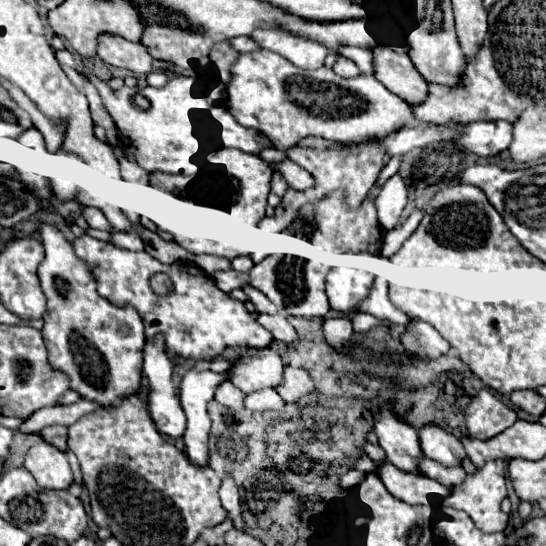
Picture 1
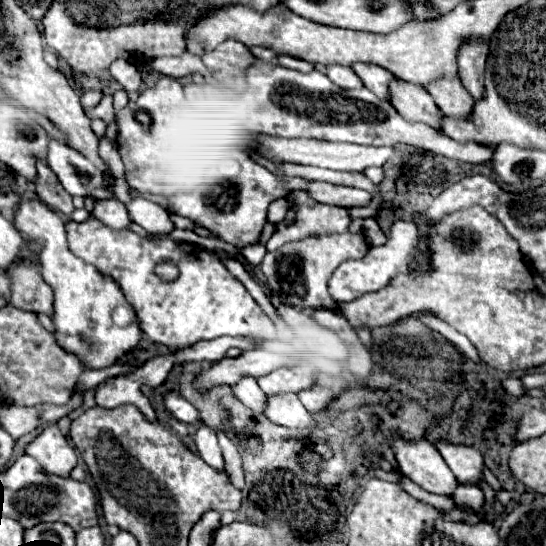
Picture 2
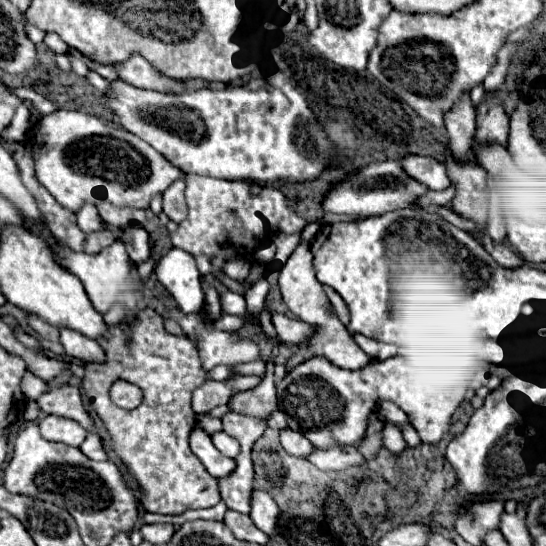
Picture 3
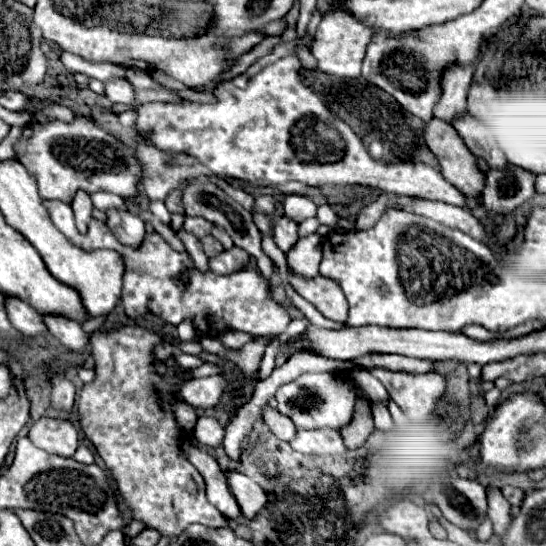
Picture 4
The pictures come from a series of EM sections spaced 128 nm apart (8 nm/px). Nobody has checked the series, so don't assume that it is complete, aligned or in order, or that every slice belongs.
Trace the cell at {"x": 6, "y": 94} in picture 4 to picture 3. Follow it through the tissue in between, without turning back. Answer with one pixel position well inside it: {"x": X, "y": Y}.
{"x": 20, "y": 127}

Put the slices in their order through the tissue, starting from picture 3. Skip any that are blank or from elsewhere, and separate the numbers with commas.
3, 4, 2, 1

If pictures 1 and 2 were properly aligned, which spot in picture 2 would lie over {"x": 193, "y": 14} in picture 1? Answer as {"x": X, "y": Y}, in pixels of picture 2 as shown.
{"x": 192, "y": 17}

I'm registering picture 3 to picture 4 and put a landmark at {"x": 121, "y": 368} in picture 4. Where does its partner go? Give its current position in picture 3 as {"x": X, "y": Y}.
{"x": 121, "y": 368}

